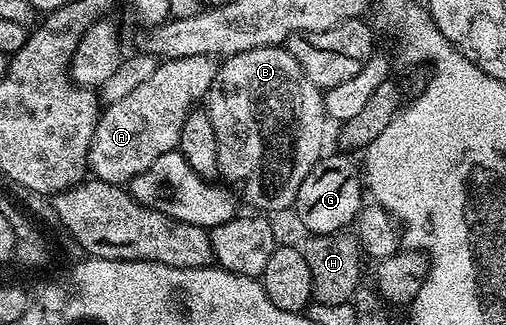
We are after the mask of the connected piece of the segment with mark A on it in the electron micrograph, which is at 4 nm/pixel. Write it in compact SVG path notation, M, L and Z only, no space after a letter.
M212 55L164 60L139 89L123 97L123 101L108 104L101 120L95 123L95 137L89 150L90 172L104 183L125 185L159 161L161 155L174 150L181 141L183 121L200 104L197 102L208 96L218 66L218 60Z

